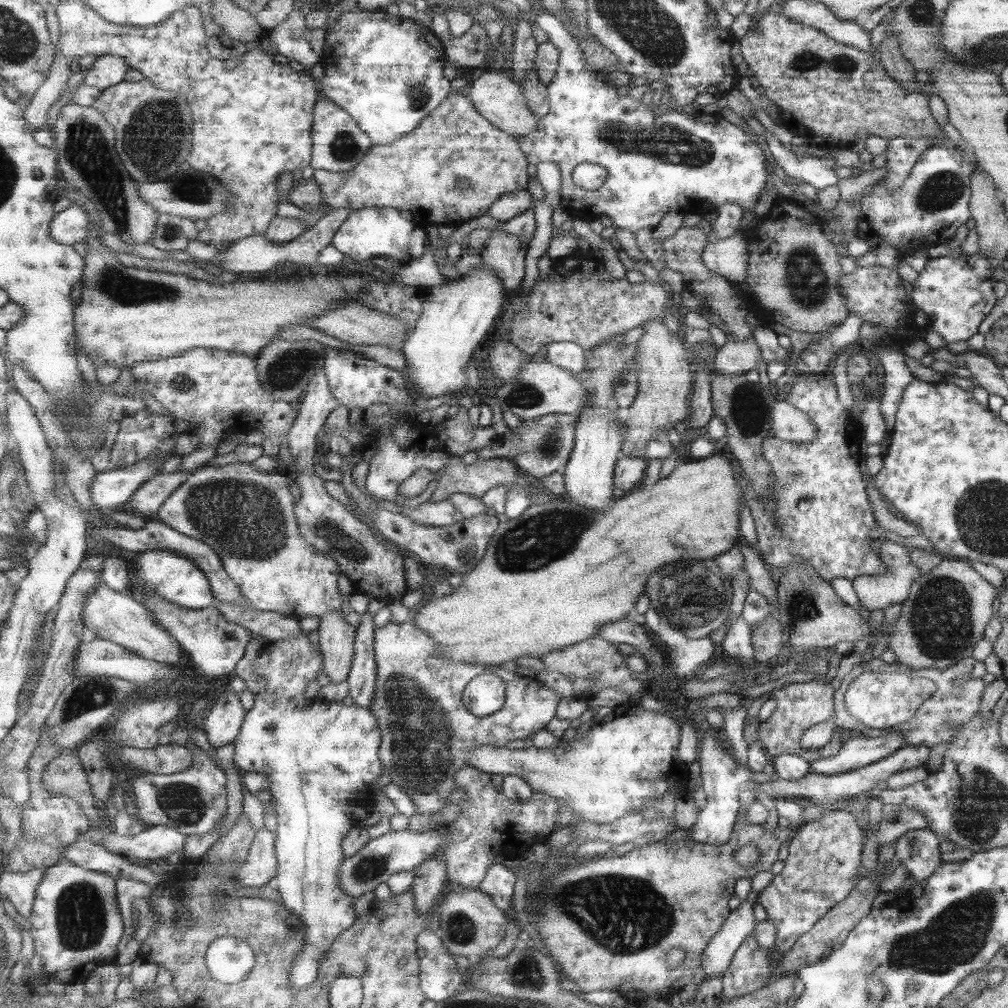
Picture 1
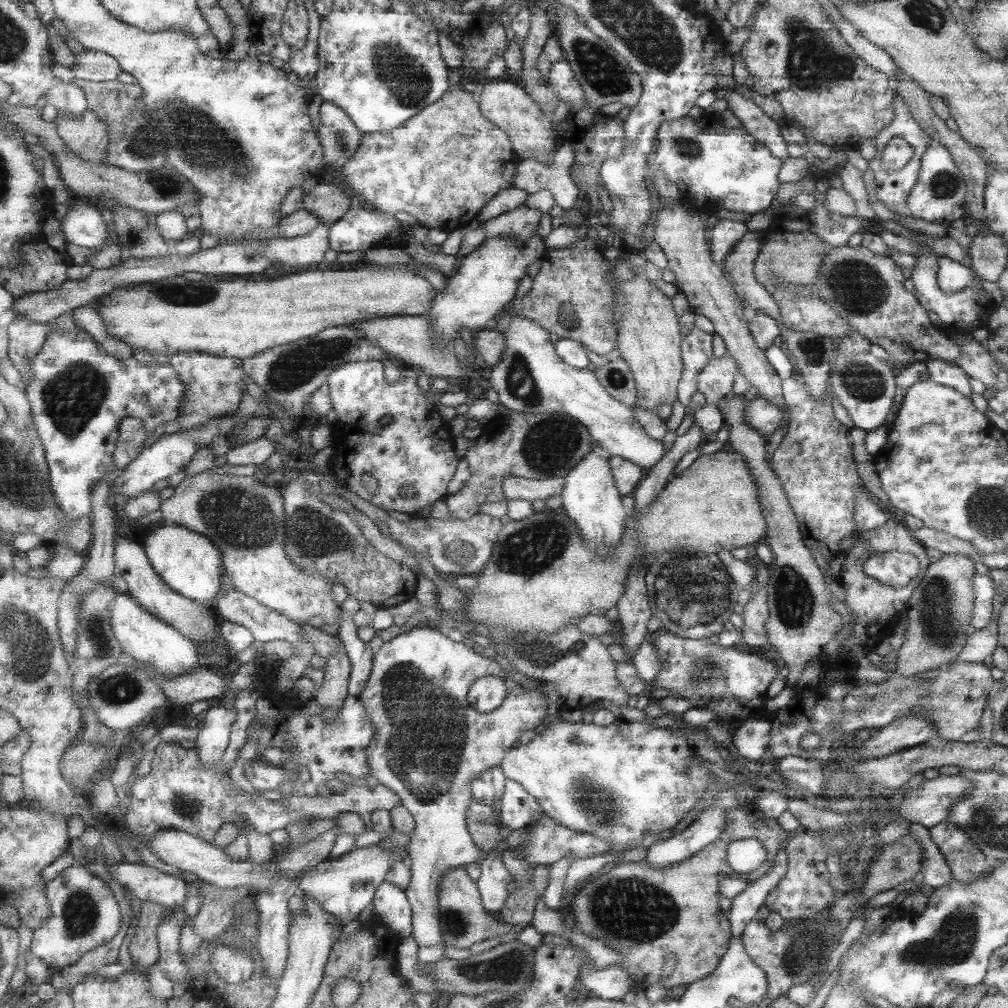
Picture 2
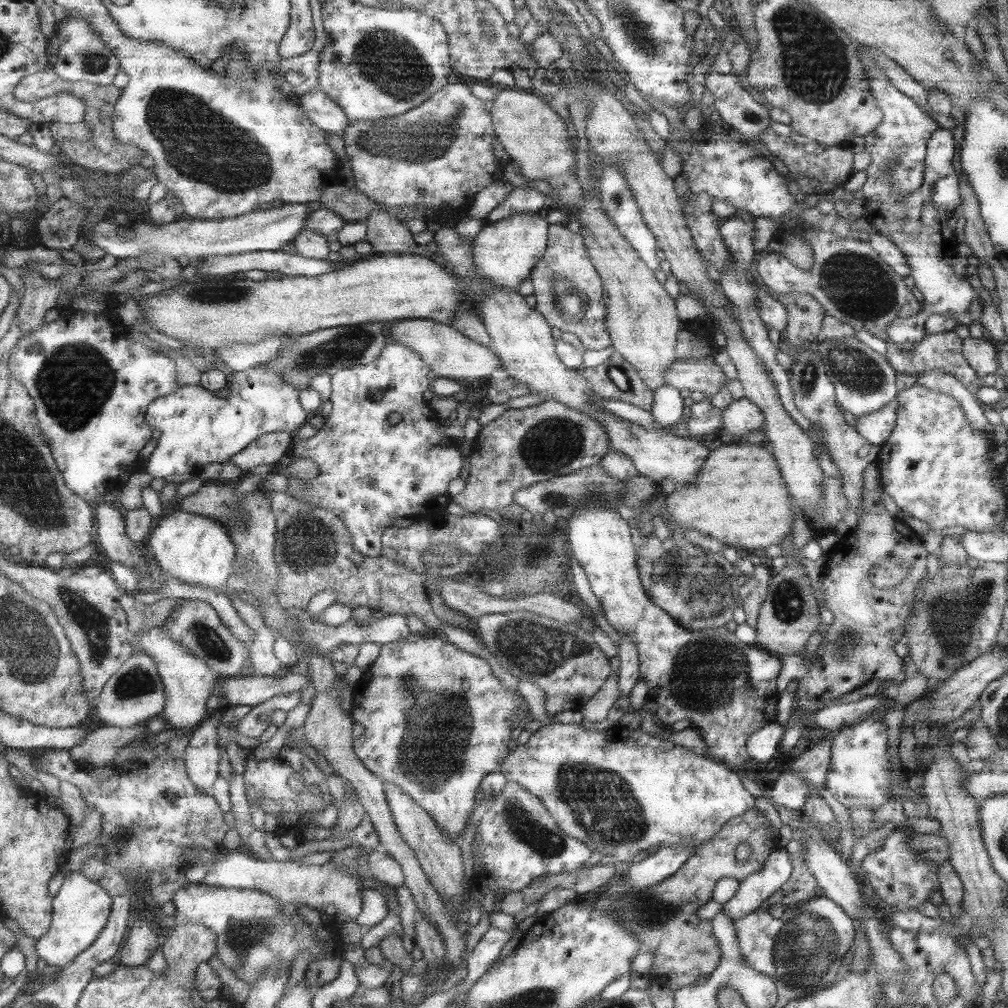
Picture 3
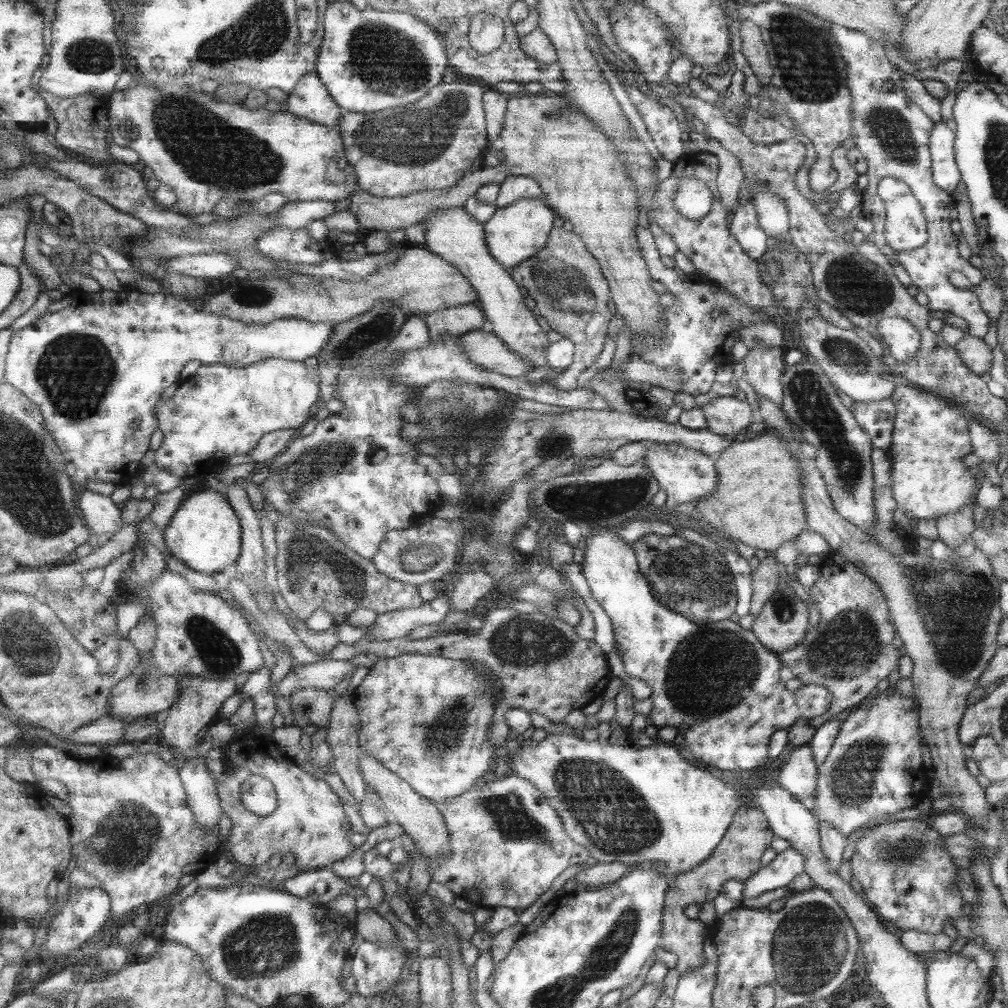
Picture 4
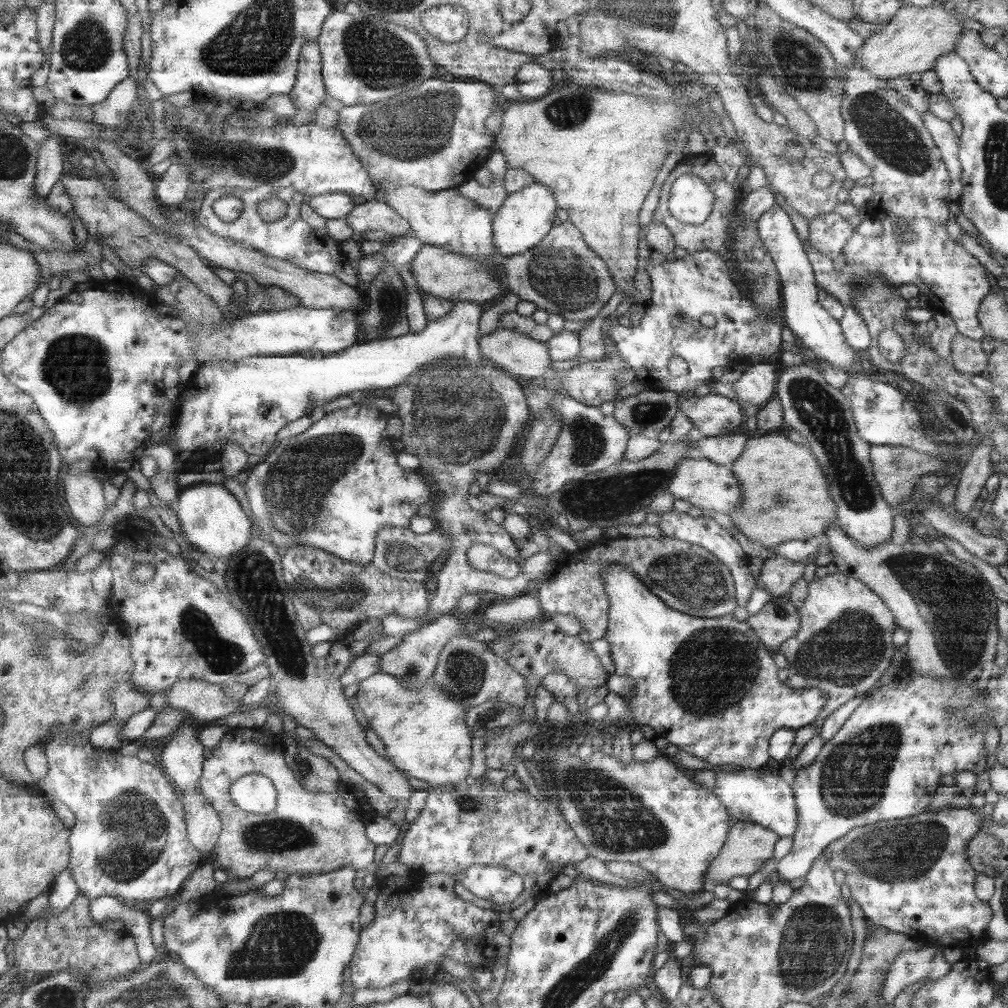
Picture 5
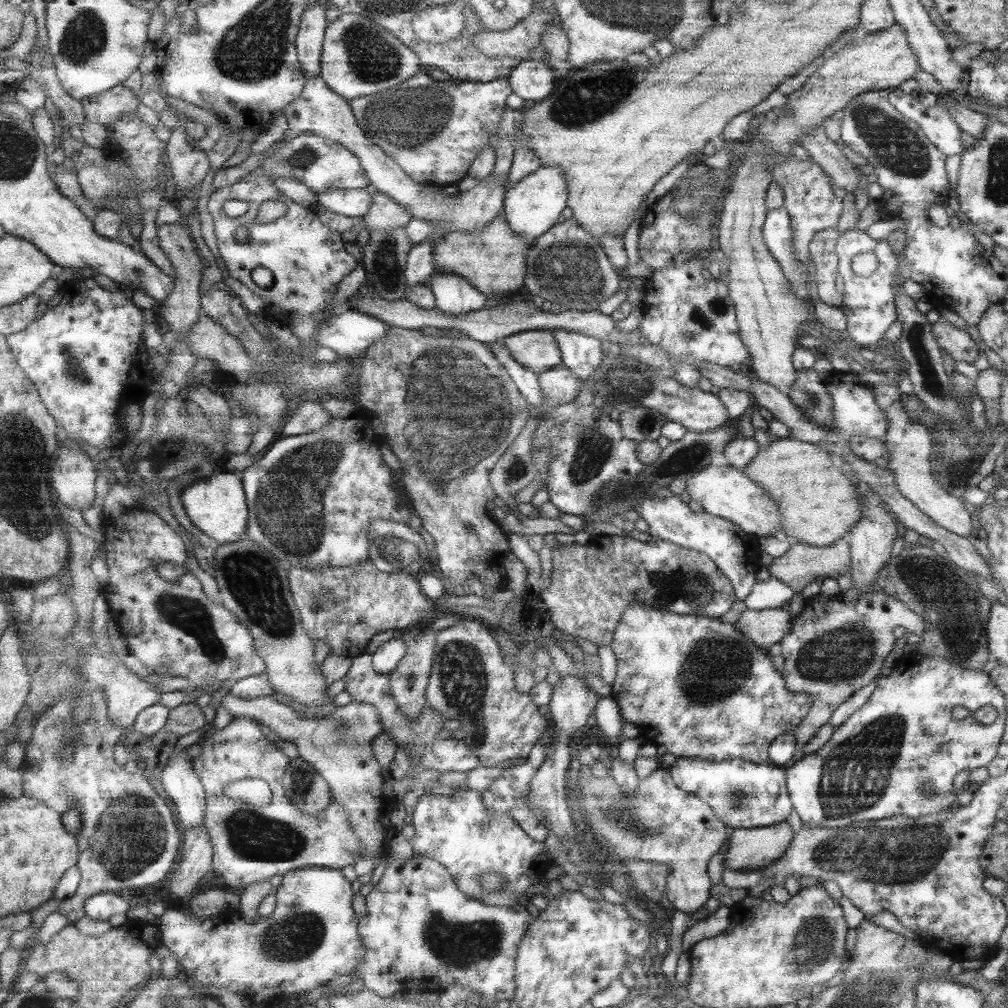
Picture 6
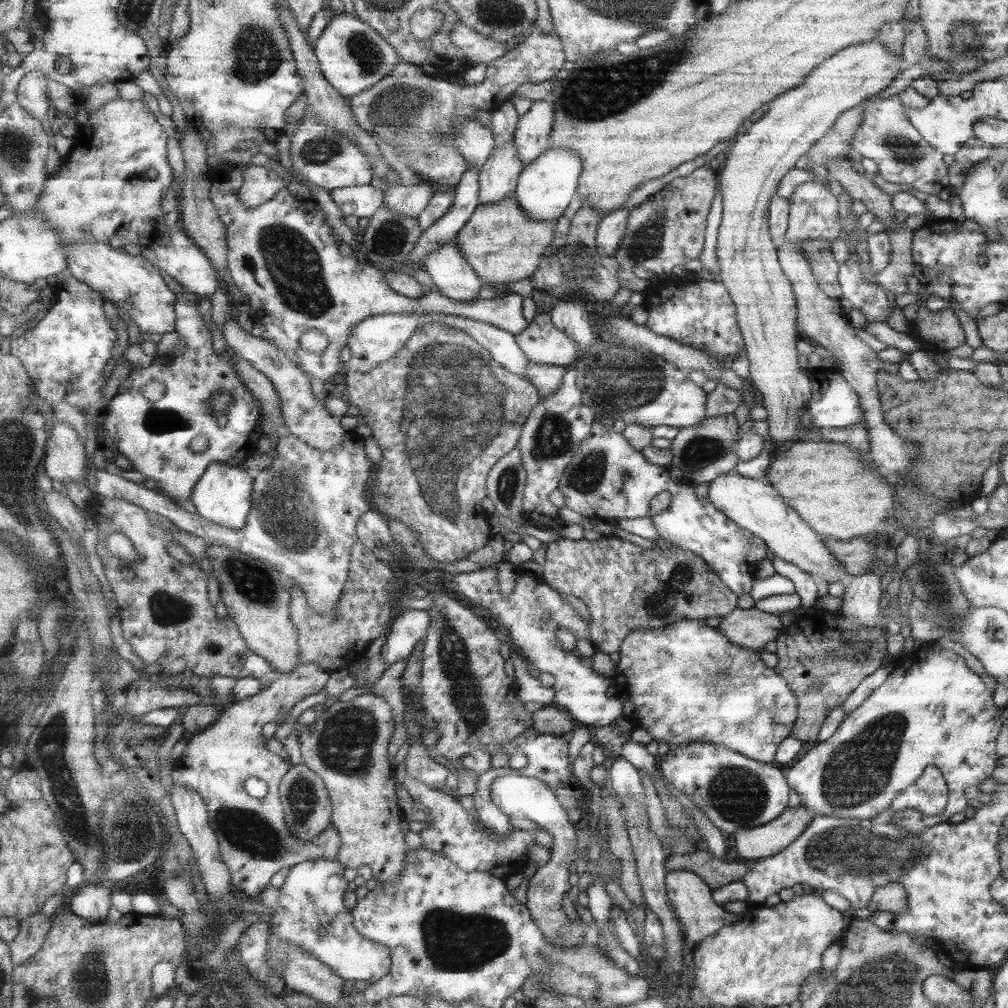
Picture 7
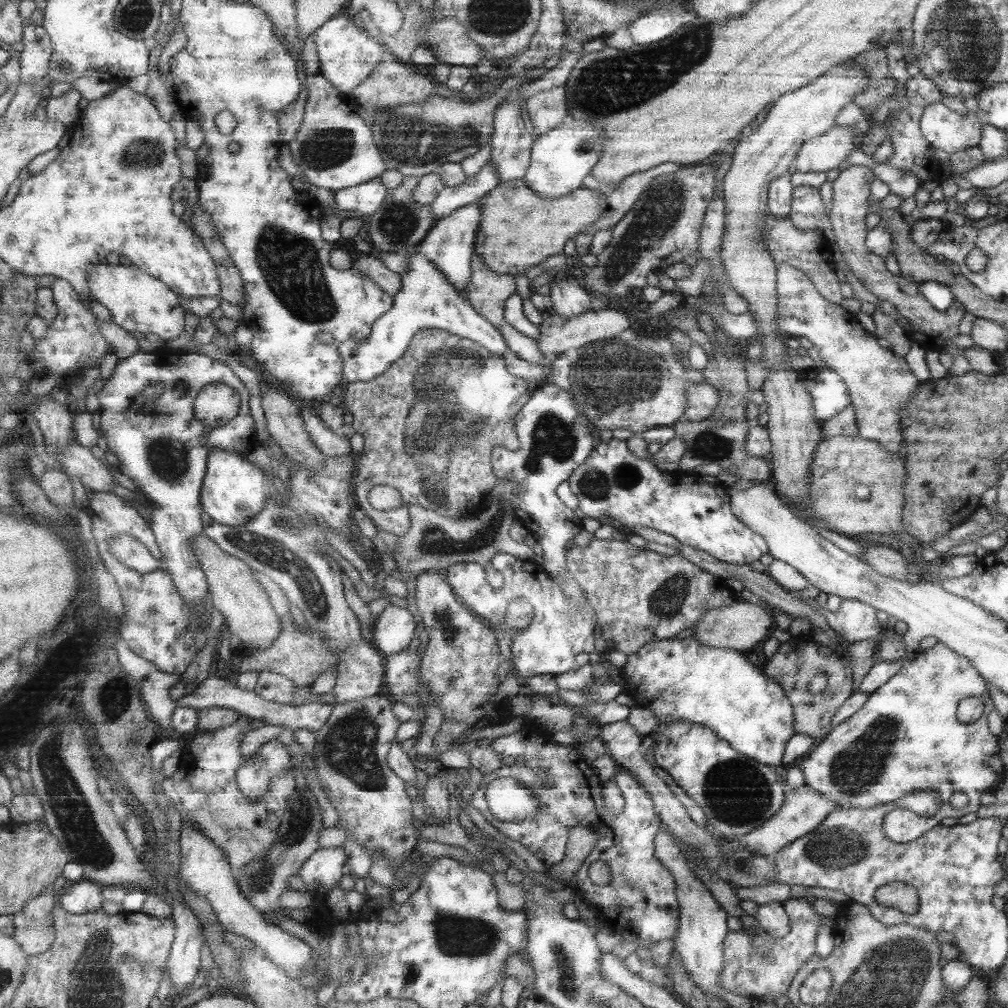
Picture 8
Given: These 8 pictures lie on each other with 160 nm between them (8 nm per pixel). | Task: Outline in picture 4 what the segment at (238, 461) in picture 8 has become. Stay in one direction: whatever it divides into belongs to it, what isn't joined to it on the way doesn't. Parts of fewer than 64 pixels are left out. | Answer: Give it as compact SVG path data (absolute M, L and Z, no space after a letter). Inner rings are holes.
M212 486L199 492L191 492L175 514L171 525L164 530L166 547L197 572L211 575L237 562L243 547L242 526L239 516L225 495L225 491Z

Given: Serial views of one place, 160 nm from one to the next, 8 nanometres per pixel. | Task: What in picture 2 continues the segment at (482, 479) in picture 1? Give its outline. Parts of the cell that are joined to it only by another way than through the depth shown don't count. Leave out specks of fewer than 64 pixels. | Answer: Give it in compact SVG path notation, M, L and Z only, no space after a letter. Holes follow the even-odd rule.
M508 476L503 483L507 500L549 500L553 496L561 496L565 488L565 478L550 478L539 480L537 478L519 478Z

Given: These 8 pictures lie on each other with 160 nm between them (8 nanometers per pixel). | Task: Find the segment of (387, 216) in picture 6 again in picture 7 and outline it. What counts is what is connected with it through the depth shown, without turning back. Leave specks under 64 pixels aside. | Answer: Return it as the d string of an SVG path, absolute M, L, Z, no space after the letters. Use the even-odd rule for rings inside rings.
M425 180L424 184L417 186L398 185L385 189L385 205L395 212L403 213L405 216L418 217L435 196L435 186Z

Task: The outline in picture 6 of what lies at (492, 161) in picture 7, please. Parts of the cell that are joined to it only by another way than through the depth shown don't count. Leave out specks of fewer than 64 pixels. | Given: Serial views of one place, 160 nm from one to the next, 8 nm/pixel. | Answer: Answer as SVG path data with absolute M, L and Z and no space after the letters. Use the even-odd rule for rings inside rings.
M321 75L314 76L307 79L308 83L305 85L304 91L300 94L300 98L293 104L290 104L284 111L284 116L288 122L288 129L285 131L283 138L286 140L293 140L298 136L305 133L317 133L323 137L327 137L329 140L335 140L339 144L343 144L345 148L354 152L361 161L362 167L365 169L367 176L370 180L371 189L374 192L381 192L385 196L391 197L395 202L407 207L414 216L413 219L424 218L431 221L437 231L452 233L455 231L474 231L481 228L486 224L489 224L496 216L499 216L504 210L504 202L507 197L507 192L510 189L511 180L504 181L501 177L489 175L486 179L477 180L479 184L475 188L464 192L463 195L452 195L453 197L447 197L447 194L442 192L442 189L435 186L430 190L425 186L417 183L412 179L402 168L397 161L389 156L377 143L374 143L365 132L364 128L357 122L356 114L353 112L352 103L344 96L341 96L338 92L335 92L324 80Z

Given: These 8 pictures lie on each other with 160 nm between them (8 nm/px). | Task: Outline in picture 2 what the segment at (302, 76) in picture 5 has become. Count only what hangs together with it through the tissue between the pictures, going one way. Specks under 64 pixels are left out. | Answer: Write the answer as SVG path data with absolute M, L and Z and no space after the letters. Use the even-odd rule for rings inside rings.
M323 101L320 110L320 125L318 135L322 147L324 148L325 162L327 167L330 168L332 164L343 166L352 156L358 151L361 142L361 135L363 132L357 128L353 122L352 117L345 112L344 108L337 106L331 102Z

